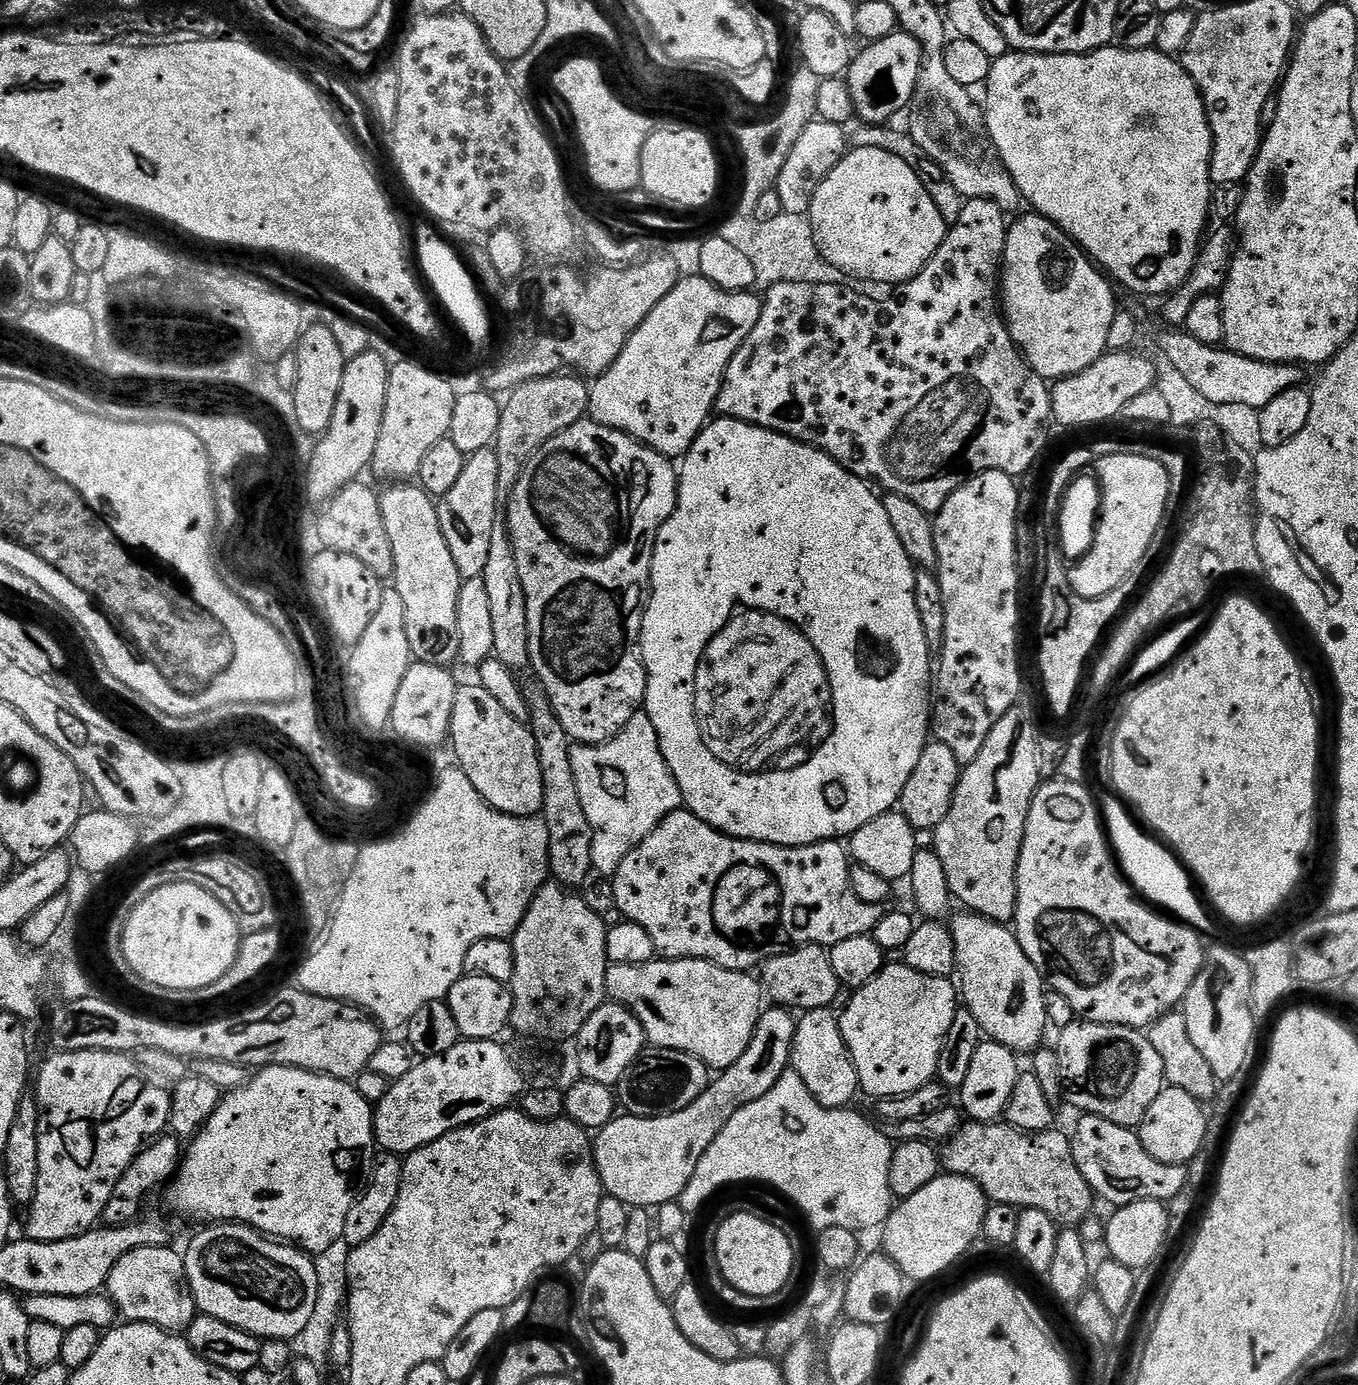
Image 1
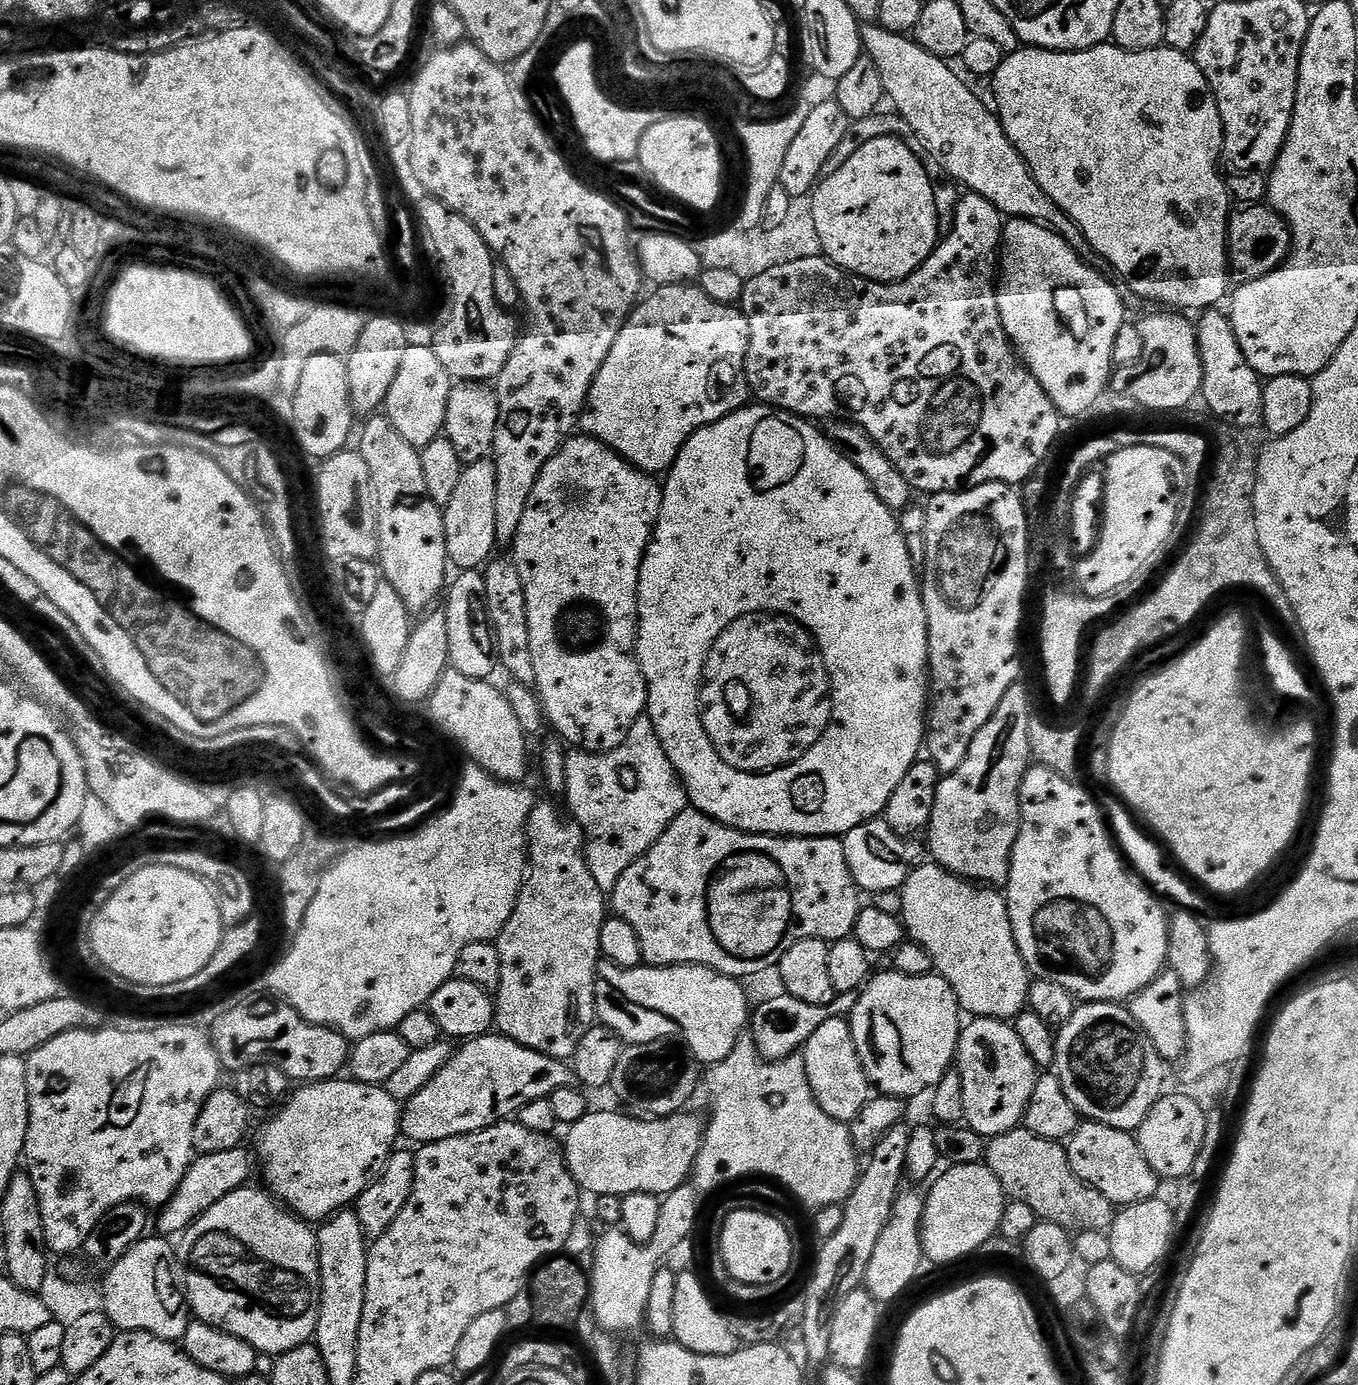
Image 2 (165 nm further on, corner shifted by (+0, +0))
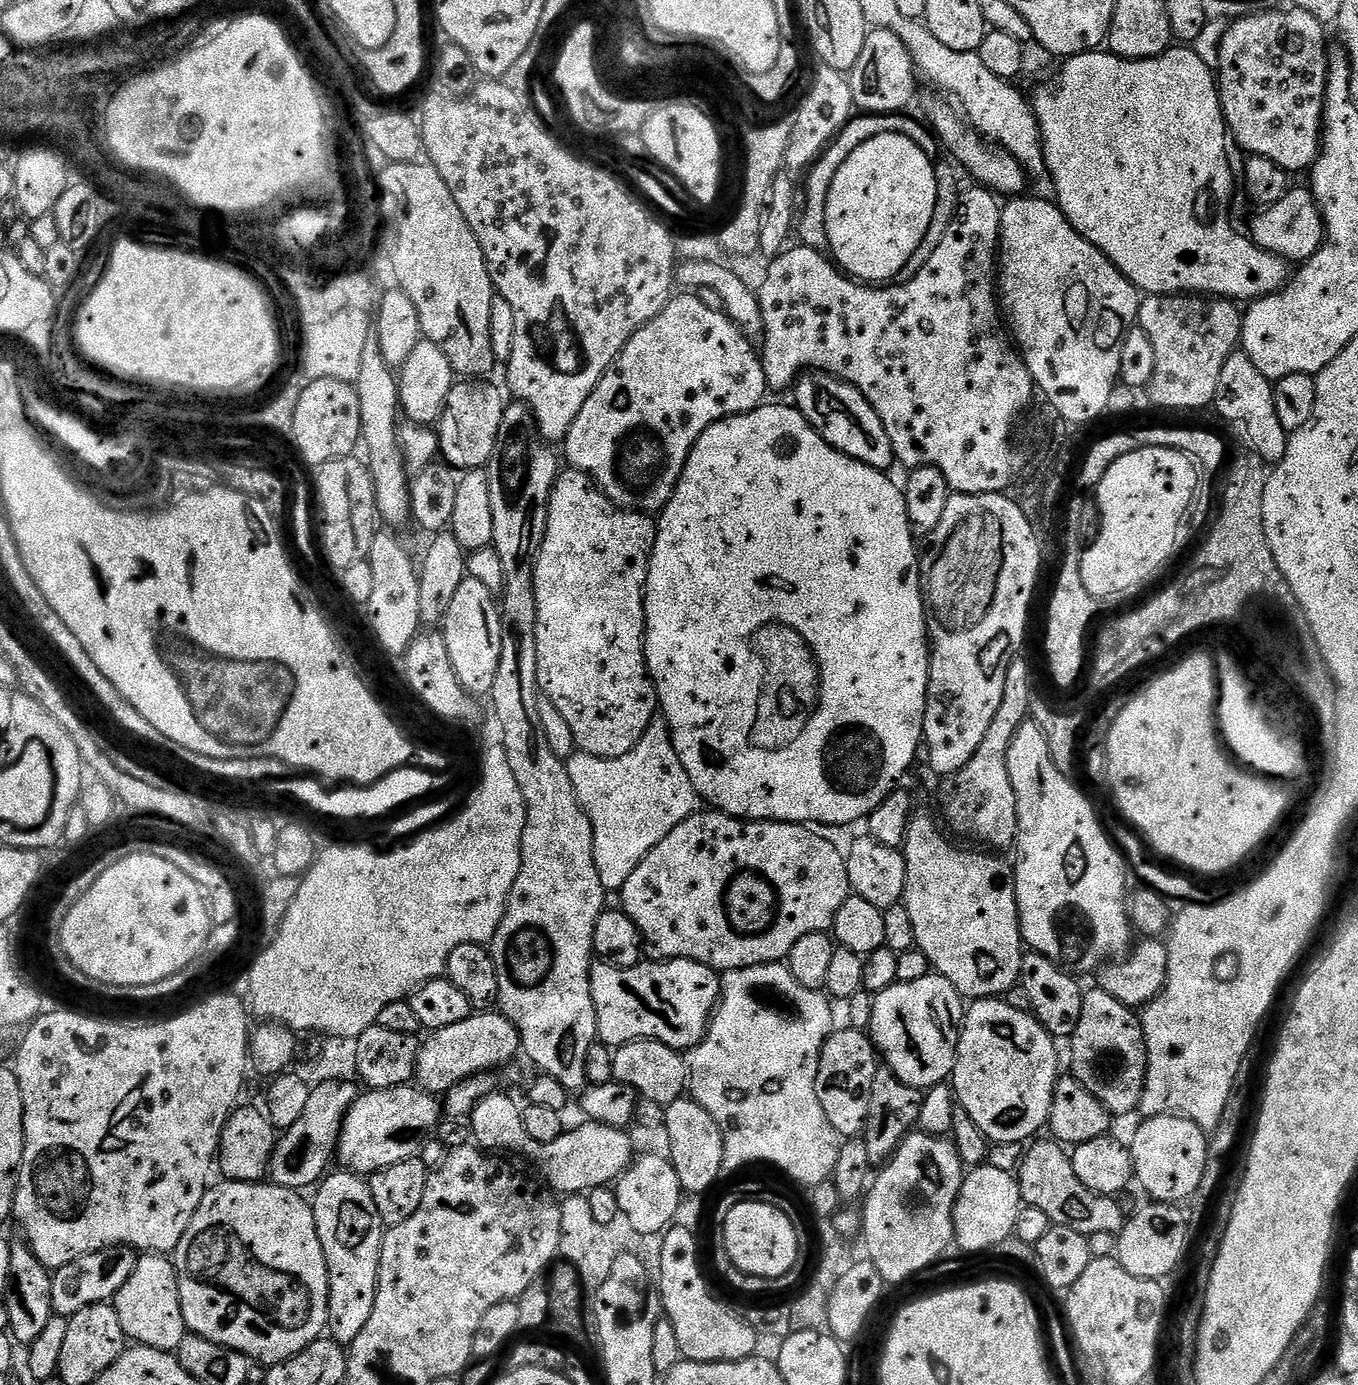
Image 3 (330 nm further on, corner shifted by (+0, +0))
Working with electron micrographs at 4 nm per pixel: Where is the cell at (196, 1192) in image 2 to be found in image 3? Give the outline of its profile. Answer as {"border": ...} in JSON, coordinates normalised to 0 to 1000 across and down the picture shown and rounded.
{"border":[[[249,780],[239,781],[230,786],[225,803],[219,806],[219,810],[216,810],[216,813],[208,815],[203,824],[203,830],[200,831],[200,837],[197,838],[200,854],[204,855],[205,858],[216,859],[229,858],[235,856],[242,845],[242,840],[244,838],[245,840],[247,835],[247,826],[250,823],[253,808],[264,791],[262,784],[260,781]]]}

